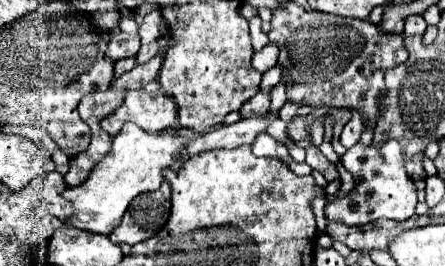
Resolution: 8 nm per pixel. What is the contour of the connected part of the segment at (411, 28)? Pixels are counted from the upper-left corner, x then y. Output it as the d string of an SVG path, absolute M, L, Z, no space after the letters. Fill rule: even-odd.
M408 16L404 22L404 36L422 36L426 32L426 22L422 16Z

